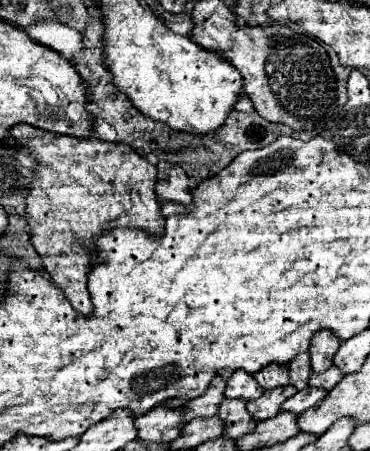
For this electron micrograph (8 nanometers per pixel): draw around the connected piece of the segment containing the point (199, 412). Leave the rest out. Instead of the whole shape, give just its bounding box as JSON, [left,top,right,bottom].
[180,376,226,426]

